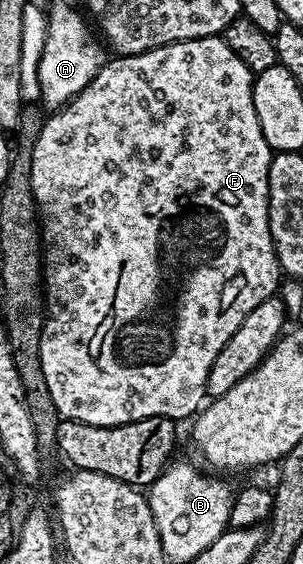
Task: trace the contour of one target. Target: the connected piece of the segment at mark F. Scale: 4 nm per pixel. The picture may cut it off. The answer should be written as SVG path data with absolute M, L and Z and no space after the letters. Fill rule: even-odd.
M209 35L203 39L185 39L179 43L154 47L139 55L119 55L111 58L103 63L96 73L96 77L92 77L90 84L75 99L70 100L65 107L55 110L51 114L54 116L51 119L49 116L43 122L40 137L32 149L32 161L34 162L32 193L38 206L38 217L42 229L42 273L44 276L44 322L38 352L40 353L40 365L44 369L44 381L48 381L48 393L52 393L52 405L56 405L62 419L80 421L97 427L119 427L125 423L157 415L175 421L186 418L189 420L203 406L204 400L207 398L208 369L212 369L212 361L216 361L216 353L220 353L220 349L224 349L224 345L228 345L228 337L232 337L232 333L236 333L236 329L240 329L244 317L248 317L248 313L252 313L252 309L256 309L256 305L260 305L260 301L272 297L279 290L277 287L280 272L272 245L272 233L268 225L268 169L272 152L268 141L264 141L264 133L260 129L260 121L256 117L254 76L255 73L250 71L248 65L237 56L222 37Z

